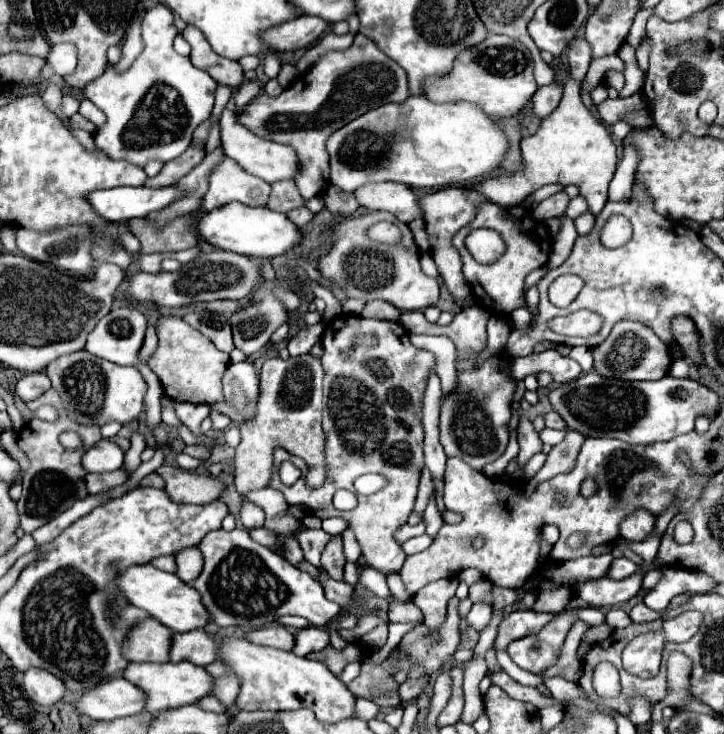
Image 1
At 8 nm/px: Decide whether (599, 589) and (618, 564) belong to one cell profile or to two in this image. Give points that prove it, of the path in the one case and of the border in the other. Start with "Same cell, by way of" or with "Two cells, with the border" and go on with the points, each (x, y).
Two cells, with the border (605, 577), (611, 578), (612, 580), (623, 580), (624, 578), (630, 577), (632, 574), (636, 573), (636, 570), (638, 569), (637, 563)

